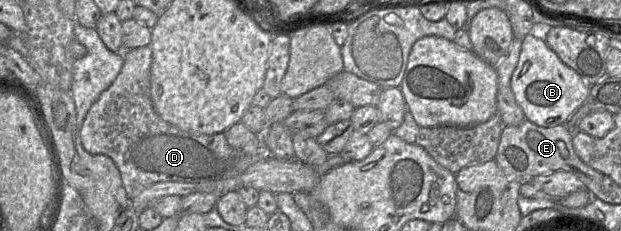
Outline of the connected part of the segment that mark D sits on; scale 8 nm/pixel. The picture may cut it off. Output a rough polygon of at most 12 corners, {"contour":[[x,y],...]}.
{"contour":[[152,49],[123,67],[80,128],[130,200],[160,182],[234,178],[263,157],[190,133],[151,98]]}

